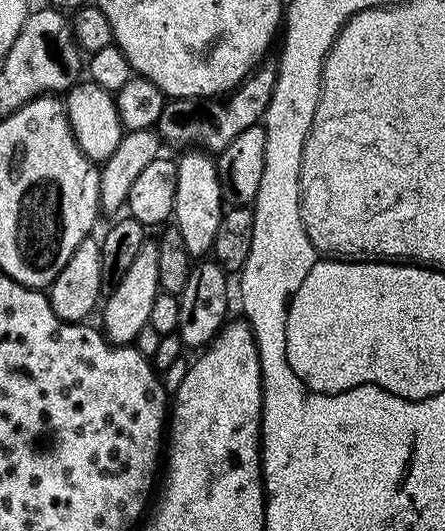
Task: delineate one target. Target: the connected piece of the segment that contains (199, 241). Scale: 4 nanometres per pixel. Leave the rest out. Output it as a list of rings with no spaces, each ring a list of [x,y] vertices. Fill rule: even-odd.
[[[186,150],[177,157],[176,202],[174,203],[173,227],[180,230],[184,246],[188,246],[191,258],[206,258],[214,251],[216,230],[224,211],[224,197],[218,165],[213,155],[202,150]]]

